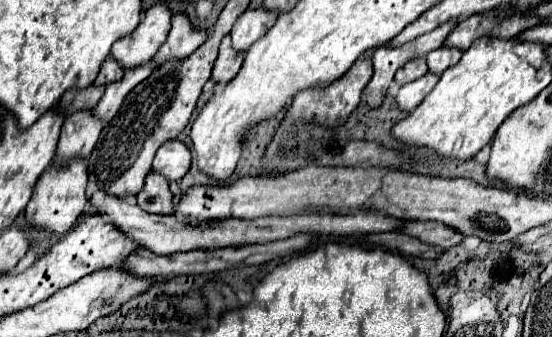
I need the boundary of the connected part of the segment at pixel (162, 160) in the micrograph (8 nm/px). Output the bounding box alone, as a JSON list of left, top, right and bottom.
[152,139,190,181]

